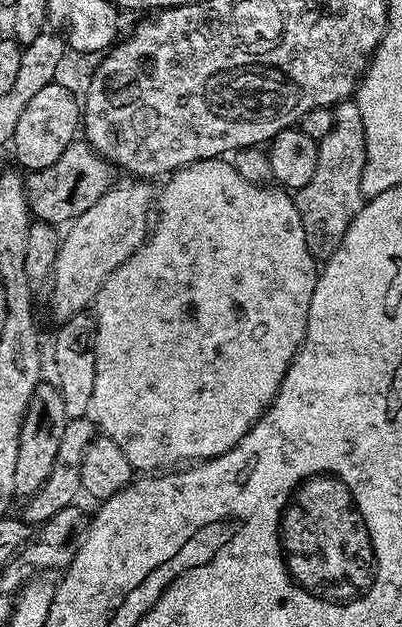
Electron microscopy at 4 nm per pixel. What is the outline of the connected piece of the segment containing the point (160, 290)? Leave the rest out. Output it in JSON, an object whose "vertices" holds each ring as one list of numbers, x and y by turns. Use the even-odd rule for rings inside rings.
{"vertices":[[221,157,204,159,198,163,189,163,185,167,180,167,178,171,172,172,164,180,164,183,165,188,159,191,161,227,154,226,151,234,141,244,141,248,123,266,115,269,115,273,111,273,109,280,99,289,95,300,97,336,95,337,95,385,92,387,93,392,91,393,91,418,99,428,100,434,106,435,108,439,115,441,115,445,119,445,119,449,123,449,127,461,131,461,133,470,137,473,165,473,170,469,180,468,182,465,192,465,202,459,214,459,230,451,252,429,255,421,259,421,261,414,269,408,269,404,277,396,279,385,283,381,283,377,287,373,291,361,297,356,297,352,300,351,301,343,305,340,307,313,311,309,311,293,315,293,315,285,317,284,317,276,319,274,318,264,314,260,313,252,309,250,309,246,307,245,307,237,303,237,303,221,299,221,299,209,297,208,294,196,290,192,284,189,278,189,273,185,257,186,251,181,244,180,236,172,232,162,226,161]]}

